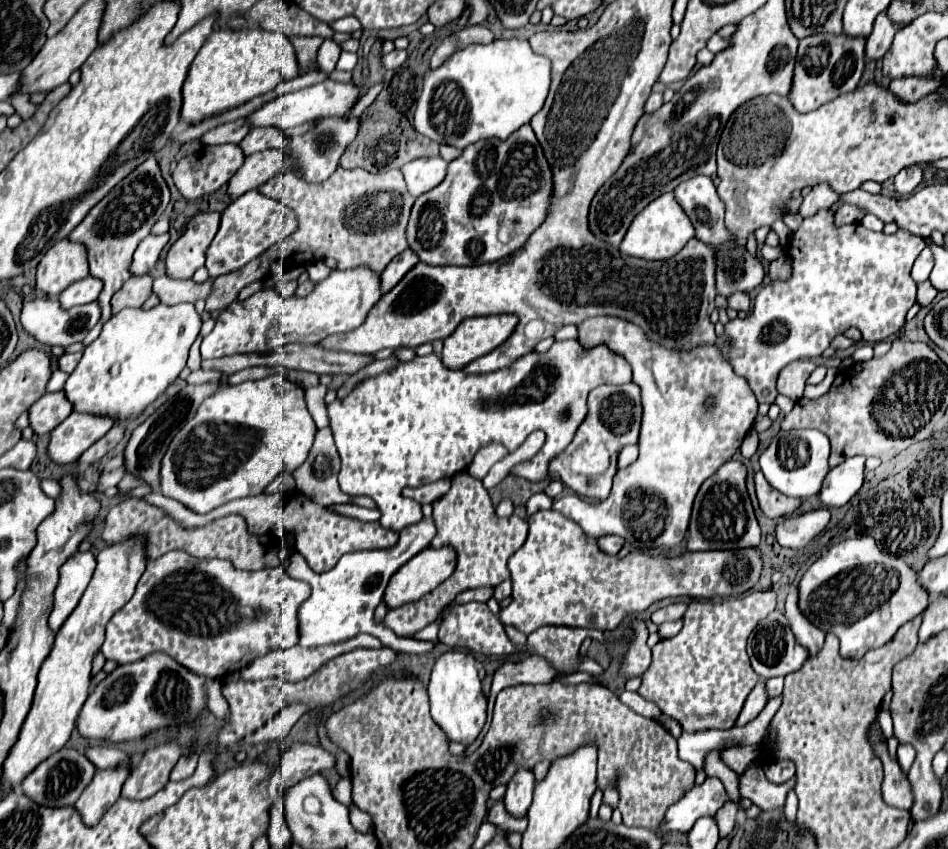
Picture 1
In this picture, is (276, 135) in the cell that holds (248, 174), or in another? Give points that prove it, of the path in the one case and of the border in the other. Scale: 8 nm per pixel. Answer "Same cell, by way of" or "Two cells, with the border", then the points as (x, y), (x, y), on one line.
Two cells, with the border (245, 157), (250, 157), (252, 154), (255, 154), (256, 152), (263, 152), (264, 150), (282, 149)

